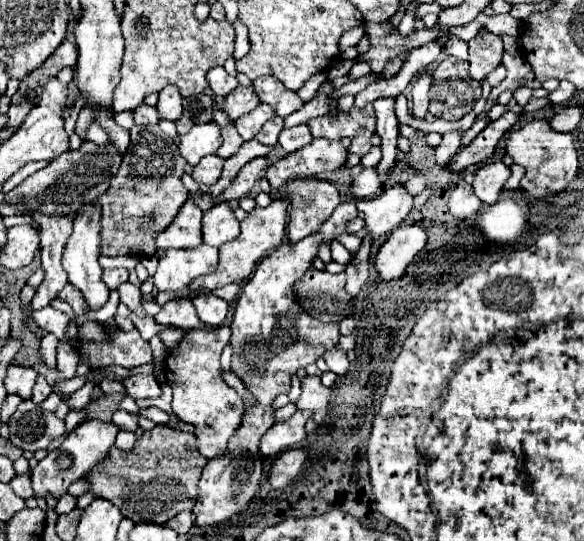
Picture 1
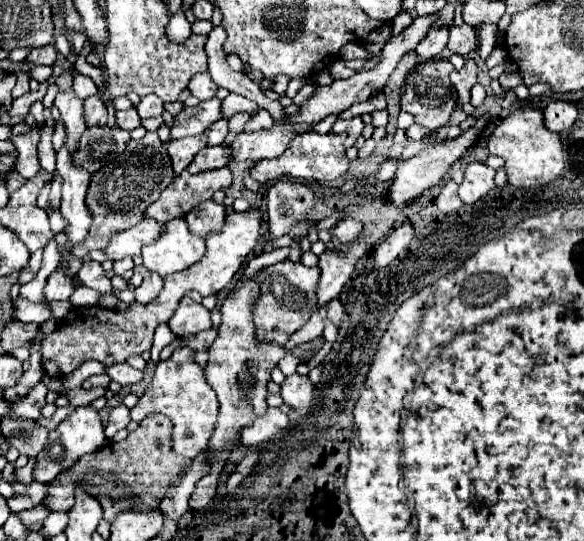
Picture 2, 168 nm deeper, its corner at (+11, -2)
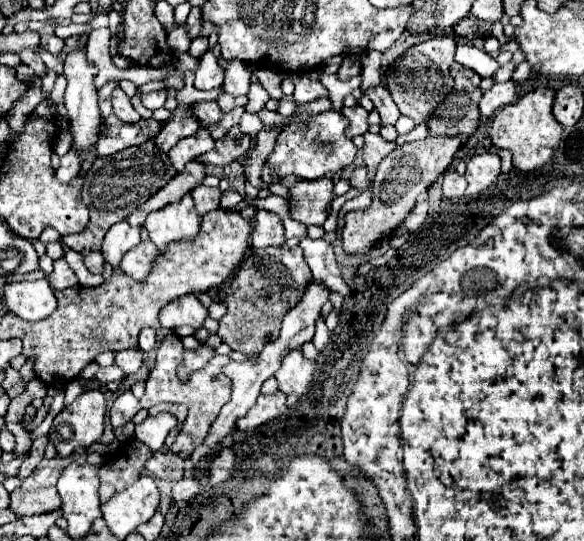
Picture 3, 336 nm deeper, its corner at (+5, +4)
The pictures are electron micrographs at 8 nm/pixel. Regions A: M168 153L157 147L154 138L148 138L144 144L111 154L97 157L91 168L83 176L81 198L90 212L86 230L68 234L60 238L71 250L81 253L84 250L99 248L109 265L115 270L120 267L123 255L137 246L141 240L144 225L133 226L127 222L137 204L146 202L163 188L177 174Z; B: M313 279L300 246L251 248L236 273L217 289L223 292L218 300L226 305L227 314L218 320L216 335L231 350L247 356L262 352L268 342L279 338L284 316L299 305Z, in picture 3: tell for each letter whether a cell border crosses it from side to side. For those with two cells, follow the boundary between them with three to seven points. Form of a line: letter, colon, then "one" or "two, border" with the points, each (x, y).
A: two, border (125, 219), (117, 221), (106, 231), (99, 247)
B: one

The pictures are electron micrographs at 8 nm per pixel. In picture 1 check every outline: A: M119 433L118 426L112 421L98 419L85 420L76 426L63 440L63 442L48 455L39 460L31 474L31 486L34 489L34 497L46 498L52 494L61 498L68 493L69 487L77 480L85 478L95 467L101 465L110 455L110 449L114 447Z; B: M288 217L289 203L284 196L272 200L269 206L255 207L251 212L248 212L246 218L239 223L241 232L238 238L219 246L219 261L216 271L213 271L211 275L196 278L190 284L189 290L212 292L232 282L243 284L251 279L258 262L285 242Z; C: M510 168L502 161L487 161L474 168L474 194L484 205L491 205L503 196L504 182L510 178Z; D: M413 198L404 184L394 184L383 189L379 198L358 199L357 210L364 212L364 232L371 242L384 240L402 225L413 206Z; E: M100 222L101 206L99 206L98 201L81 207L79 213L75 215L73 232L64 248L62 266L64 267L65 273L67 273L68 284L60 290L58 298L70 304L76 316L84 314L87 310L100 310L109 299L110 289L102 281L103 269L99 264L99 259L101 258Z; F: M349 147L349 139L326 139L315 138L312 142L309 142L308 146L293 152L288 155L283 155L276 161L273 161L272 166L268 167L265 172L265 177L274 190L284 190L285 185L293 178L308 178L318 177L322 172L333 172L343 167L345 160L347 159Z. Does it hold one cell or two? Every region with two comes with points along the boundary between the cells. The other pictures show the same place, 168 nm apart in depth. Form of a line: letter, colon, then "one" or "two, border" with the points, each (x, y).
A: one
B: one
C: one
D: one
E: two, border (68, 283), (71, 283), (83, 295), (87, 309)
F: one

